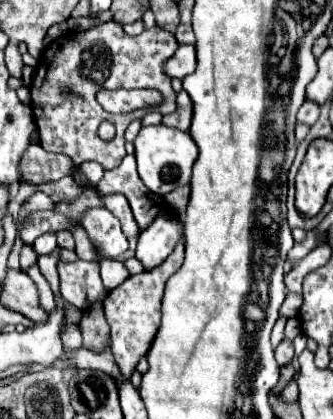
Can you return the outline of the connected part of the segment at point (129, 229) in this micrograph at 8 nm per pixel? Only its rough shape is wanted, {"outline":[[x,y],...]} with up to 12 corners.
{"outline":[[121,193],[99,195],[103,205],[121,221],[127,237],[137,237],[139,227]]}

